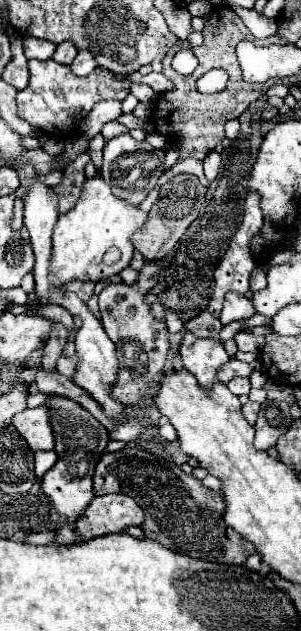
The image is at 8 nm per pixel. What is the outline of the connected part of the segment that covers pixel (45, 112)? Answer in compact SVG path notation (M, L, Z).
M52 59L28 61L28 69L30 69L28 87L16 94L18 117L28 121L32 127L44 131L46 135L52 135L58 139L74 137L82 119L92 111L92 107L98 101L104 101L104 99L124 101L126 95L130 93L130 83L138 83L138 85L146 83L156 93L162 93L166 87L170 87L170 81L166 77L162 77L162 73L154 73L154 71L148 75L142 75L138 71L128 73L128 75L118 75L104 67L96 67L90 75L78 77L72 73L72 69L68 65L60 65Z

